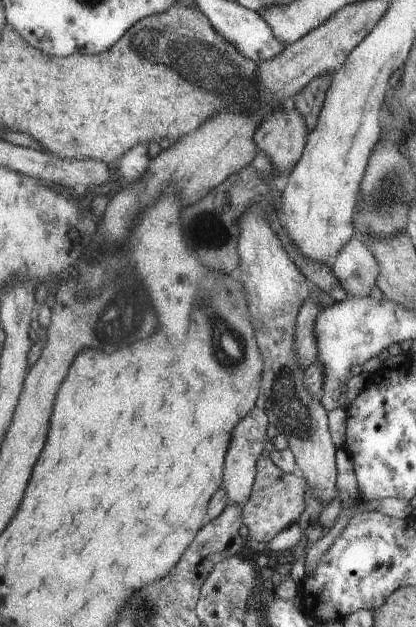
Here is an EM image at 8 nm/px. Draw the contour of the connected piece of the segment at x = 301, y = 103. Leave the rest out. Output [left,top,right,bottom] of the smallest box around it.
[292,76,332,134]

